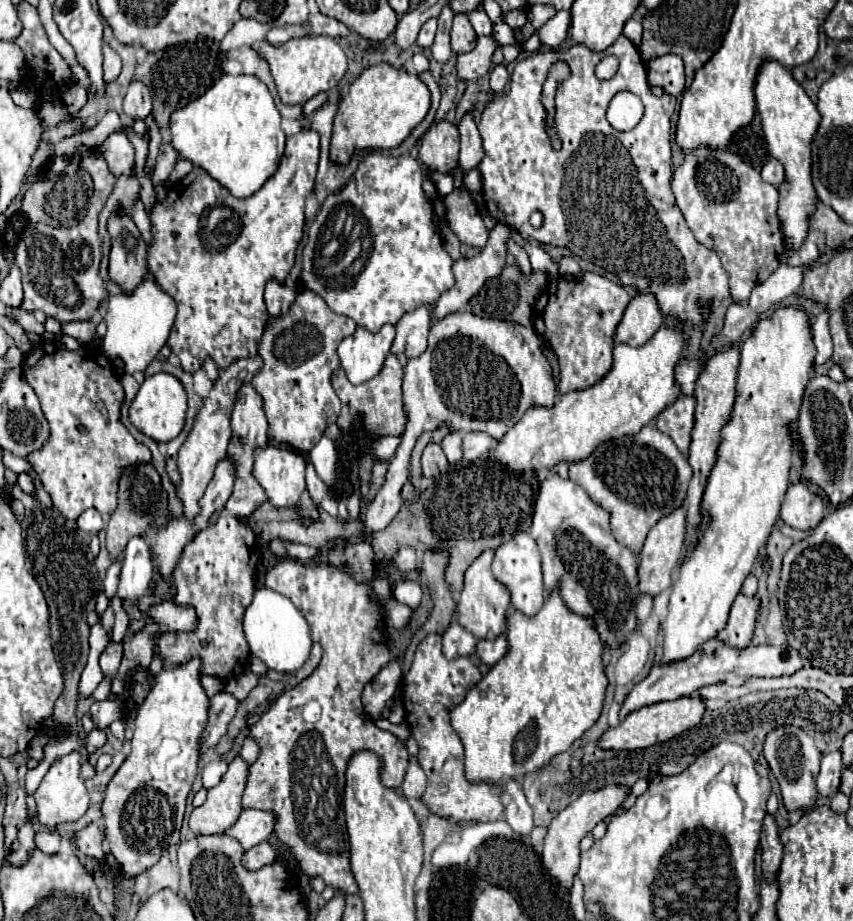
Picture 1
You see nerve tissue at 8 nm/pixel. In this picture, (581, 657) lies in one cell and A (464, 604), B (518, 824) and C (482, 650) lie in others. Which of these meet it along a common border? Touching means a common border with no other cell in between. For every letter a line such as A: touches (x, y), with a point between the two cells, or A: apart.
A: touches (506, 620)
B: touches (512, 779)
C: touches (507, 651)

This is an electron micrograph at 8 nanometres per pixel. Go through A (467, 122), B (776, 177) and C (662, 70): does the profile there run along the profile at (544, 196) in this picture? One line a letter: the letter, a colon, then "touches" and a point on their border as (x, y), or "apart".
A: touches (481, 143)
B: apart
C: touches (646, 74)

